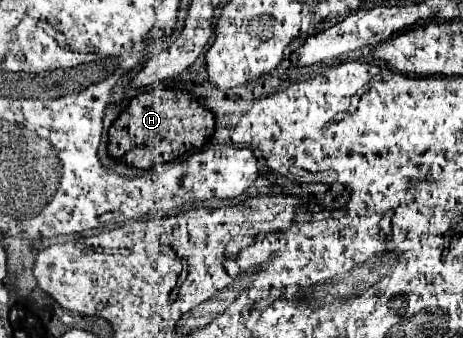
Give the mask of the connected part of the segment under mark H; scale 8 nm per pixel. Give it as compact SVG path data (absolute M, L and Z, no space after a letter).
M147 90L135 96L109 128L109 154L135 168L153 168L189 150L201 148L215 132L215 116L187 90Z

